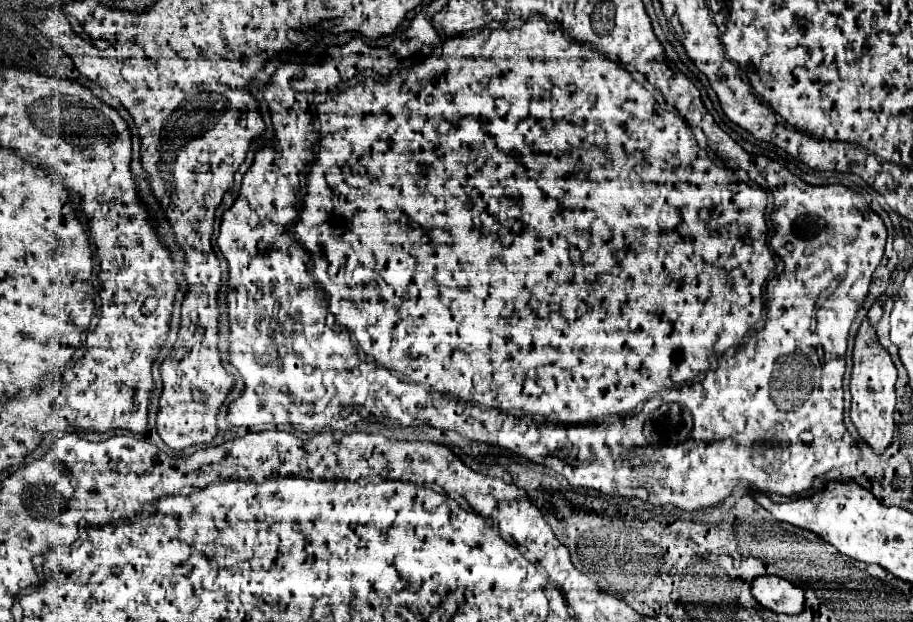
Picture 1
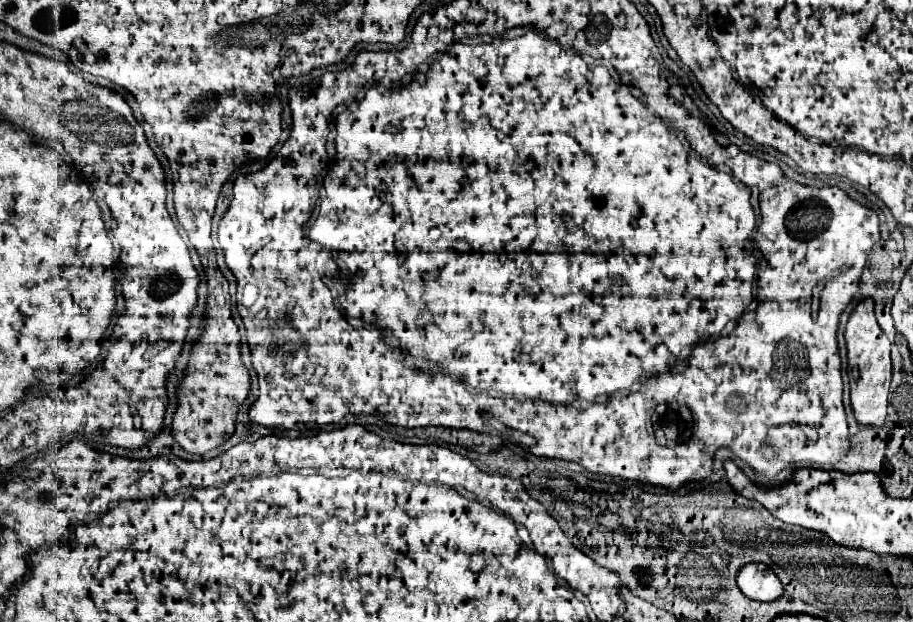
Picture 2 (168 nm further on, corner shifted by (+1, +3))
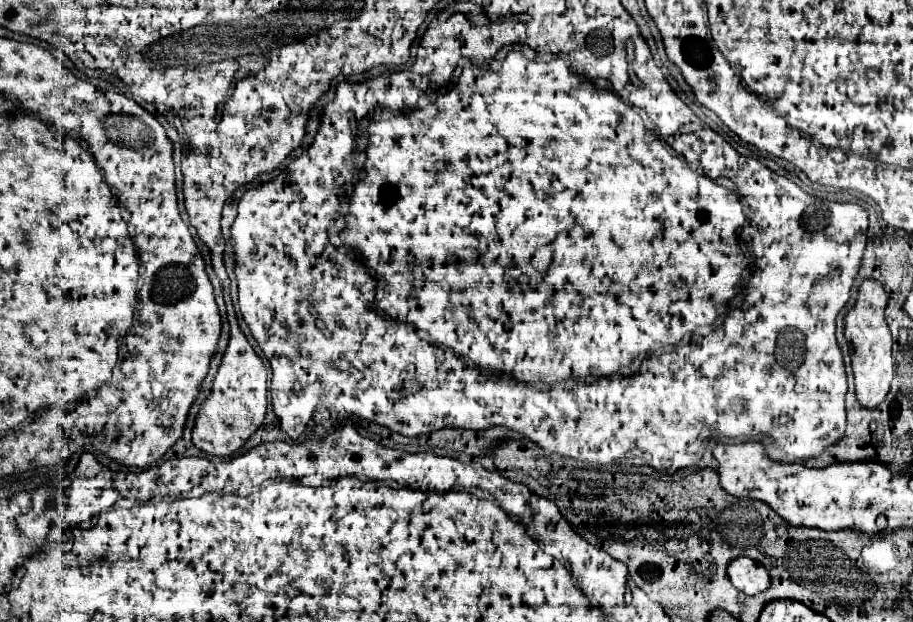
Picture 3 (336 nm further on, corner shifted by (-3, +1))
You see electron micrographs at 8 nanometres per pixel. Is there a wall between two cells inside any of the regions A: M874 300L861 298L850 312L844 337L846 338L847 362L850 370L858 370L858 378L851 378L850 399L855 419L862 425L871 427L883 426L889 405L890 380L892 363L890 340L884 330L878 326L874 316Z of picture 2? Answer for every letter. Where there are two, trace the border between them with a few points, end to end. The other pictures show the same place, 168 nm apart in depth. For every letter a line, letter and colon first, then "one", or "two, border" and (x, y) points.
A: one

